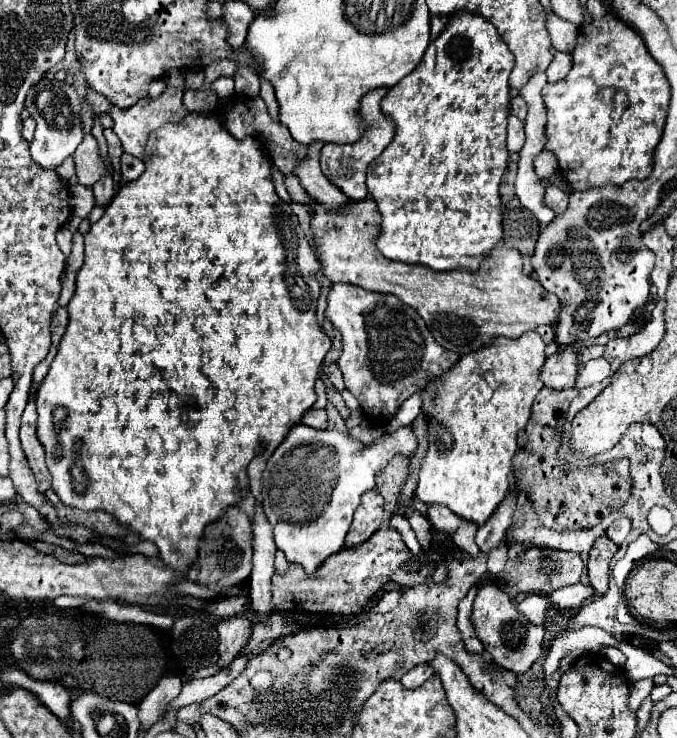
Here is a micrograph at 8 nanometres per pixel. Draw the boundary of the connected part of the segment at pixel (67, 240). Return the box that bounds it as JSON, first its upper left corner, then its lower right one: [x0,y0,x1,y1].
[57,229,73,255]

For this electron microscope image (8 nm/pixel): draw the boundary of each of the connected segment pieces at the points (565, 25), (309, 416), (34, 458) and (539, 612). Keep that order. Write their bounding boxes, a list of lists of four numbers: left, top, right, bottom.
[[547,15,579,53],[303,409,327,429],[21,401,51,493],[519,595,547,625]]

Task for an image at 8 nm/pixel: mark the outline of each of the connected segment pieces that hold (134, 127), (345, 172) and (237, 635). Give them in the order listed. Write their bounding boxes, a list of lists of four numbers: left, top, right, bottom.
[[109,87,189,159],[321,89,395,201],[217,615,253,669]]

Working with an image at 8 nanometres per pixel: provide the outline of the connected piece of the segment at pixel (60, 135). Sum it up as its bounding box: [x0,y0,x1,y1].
[25,79,83,169]

